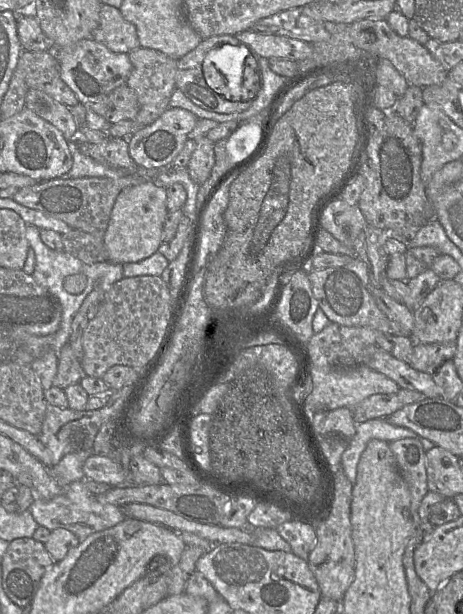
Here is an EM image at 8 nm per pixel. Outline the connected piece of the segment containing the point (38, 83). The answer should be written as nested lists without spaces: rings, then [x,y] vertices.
[[[23,50],[16,74],[24,79],[28,89],[41,90],[68,107],[79,103],[77,95],[61,78],[54,52]]]

